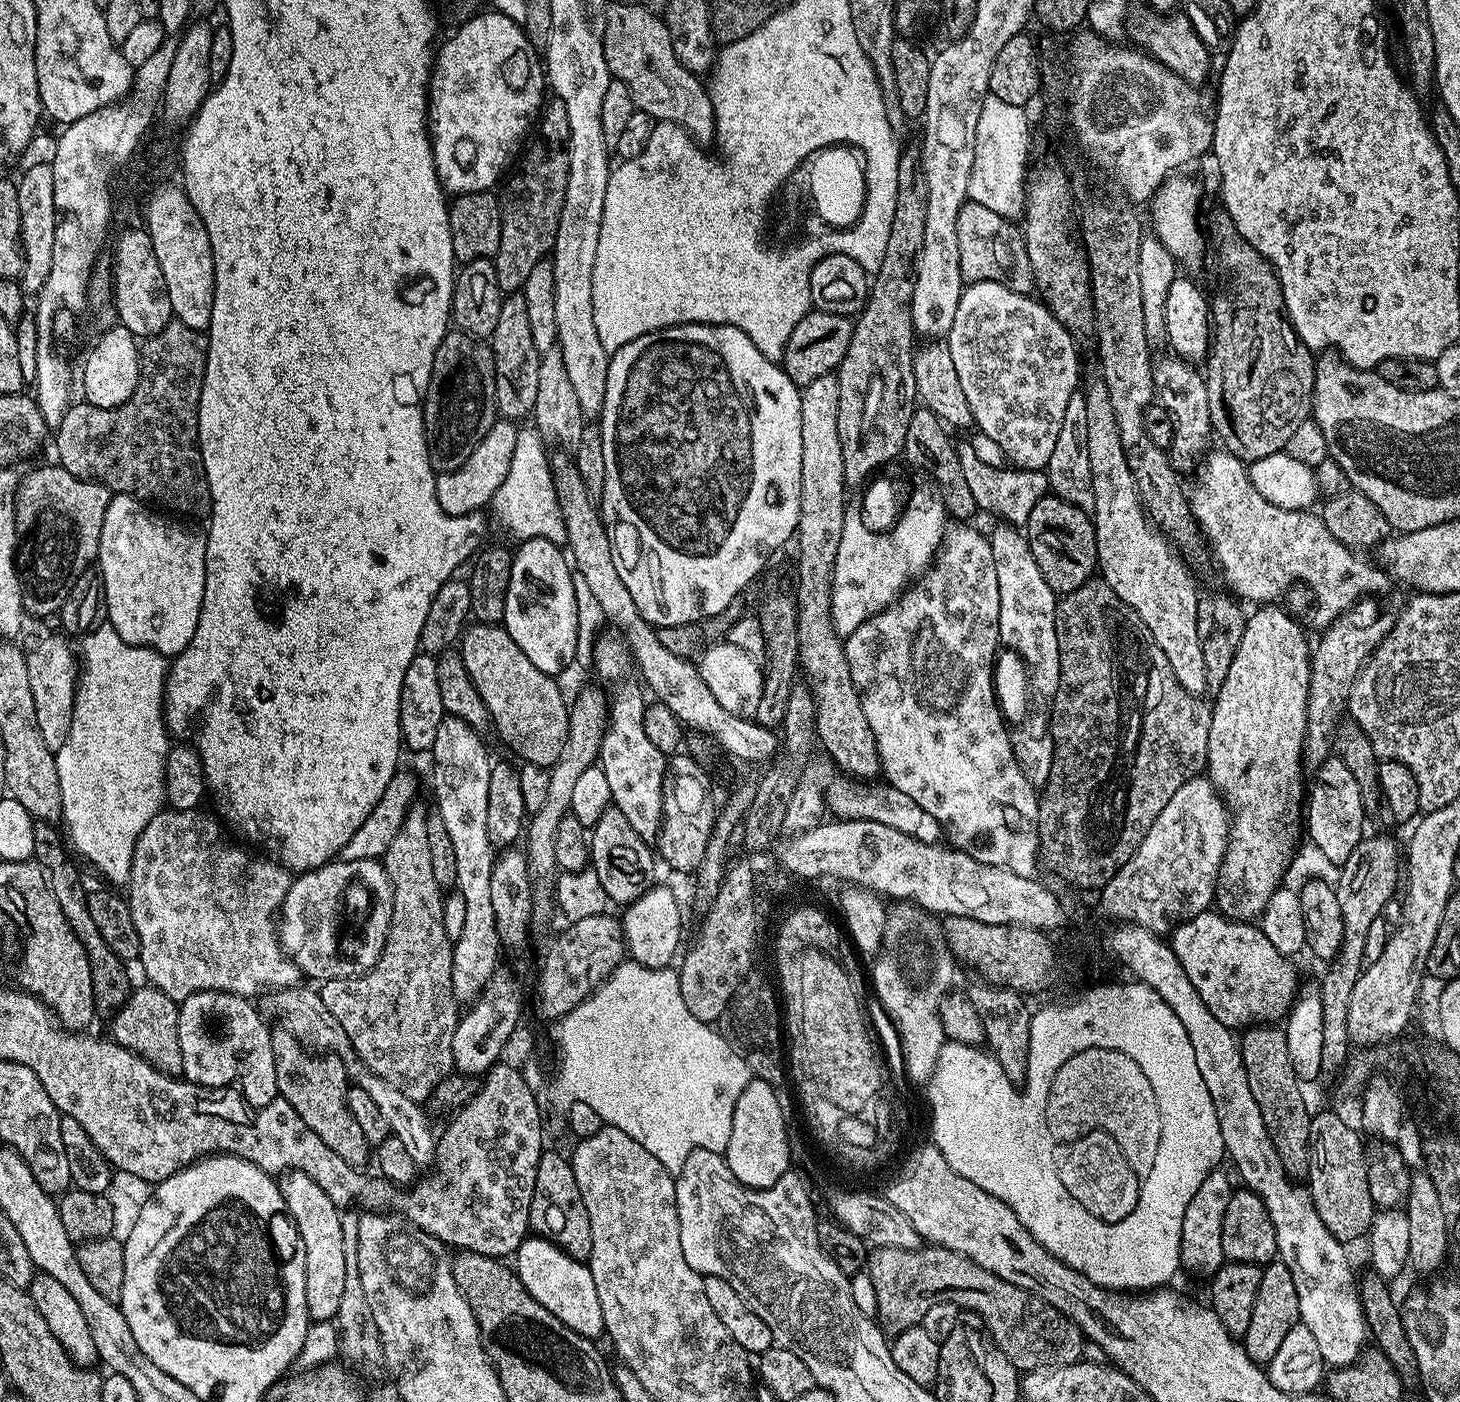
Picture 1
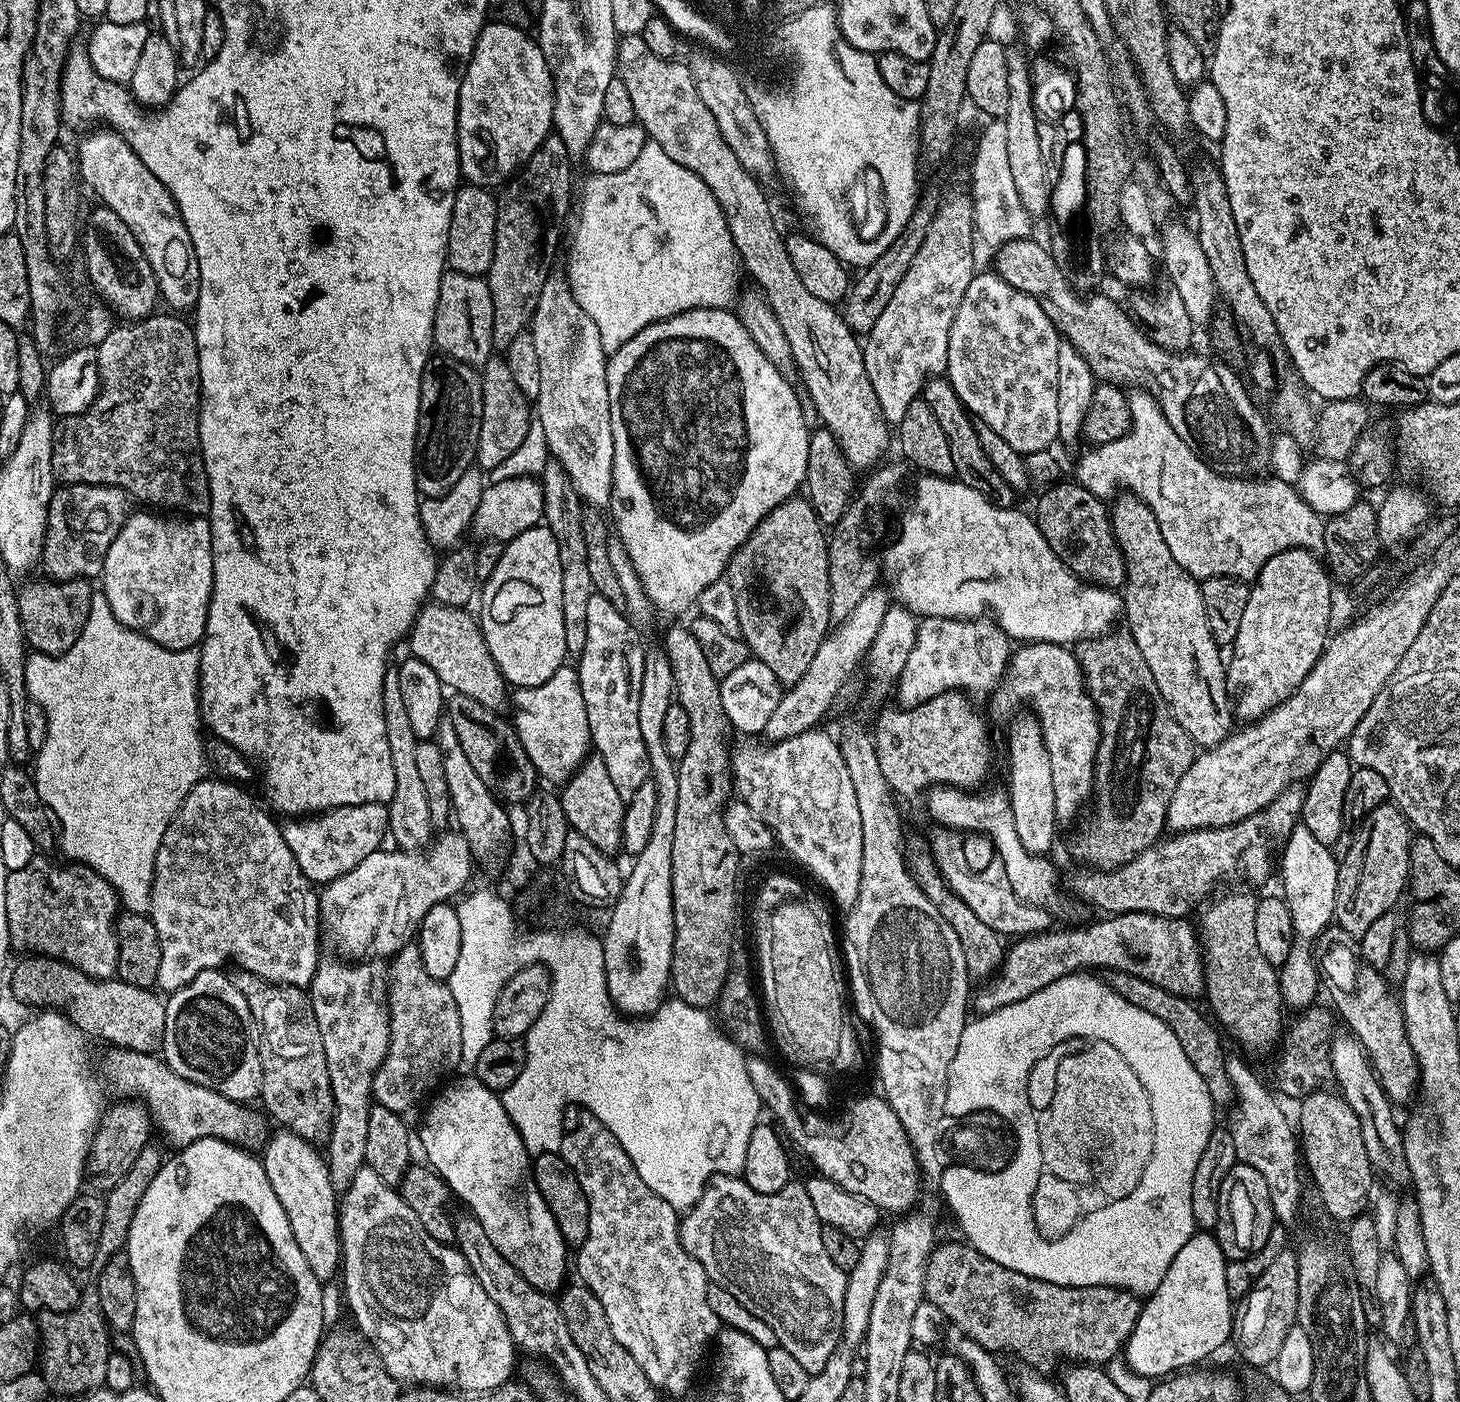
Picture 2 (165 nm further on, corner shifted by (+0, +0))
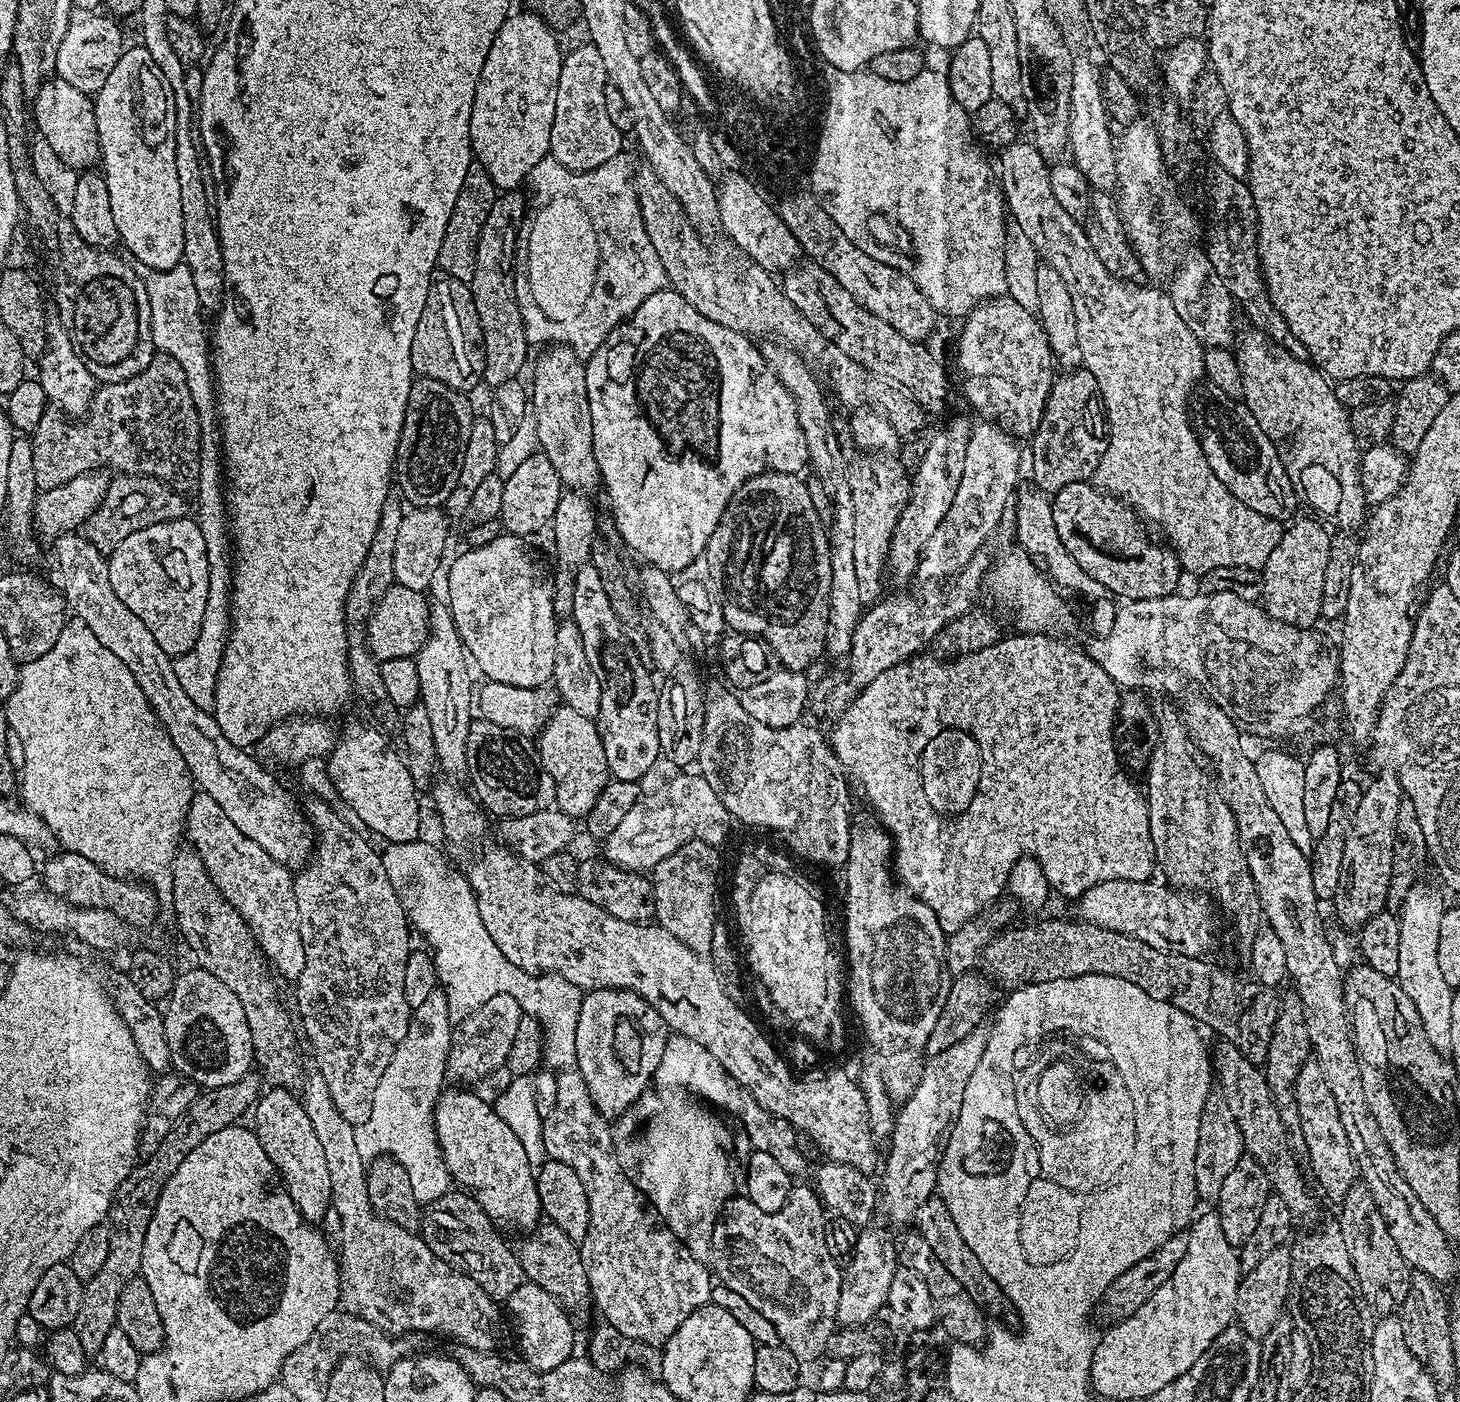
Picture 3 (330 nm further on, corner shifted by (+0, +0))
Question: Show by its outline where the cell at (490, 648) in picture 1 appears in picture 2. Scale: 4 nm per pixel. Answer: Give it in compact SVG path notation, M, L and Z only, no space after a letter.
M435 602L425 603L420 613L416 615L416 621L412 624L412 630L407 637L406 644L412 647L410 649L411 655L426 662L426 666L430 666L430 670L434 670L434 674L438 674L445 689L462 696L469 696L474 702L482 702L482 706L487 708L503 709L503 704L507 705L510 700L509 689L506 687L503 674L498 670L498 666L490 654L490 646L486 646L486 638L480 629L479 619L473 613L471 616L468 612L470 611L464 608L448 608L446 605Z

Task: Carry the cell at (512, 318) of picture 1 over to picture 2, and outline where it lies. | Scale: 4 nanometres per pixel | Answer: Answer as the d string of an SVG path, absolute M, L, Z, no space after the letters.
M493 354L485 362L480 372L482 382L482 422L480 423L480 437L476 447L475 463L481 469L491 470L502 466L518 445L526 438L526 430L532 425L529 397L522 394L518 382L514 382L514 374L510 374L507 359L498 358Z

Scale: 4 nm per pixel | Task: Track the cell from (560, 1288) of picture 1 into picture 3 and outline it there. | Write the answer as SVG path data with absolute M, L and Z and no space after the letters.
M466 1090L443 1091L434 1108L433 1123L437 1132L438 1146L441 1148L442 1158L448 1167L451 1179L461 1189L470 1190L475 1200L480 1203L482 1210L501 1229L508 1227L531 1230L541 1223L540 1199L536 1189L534 1164L531 1164L530 1153L518 1142L518 1134L510 1130L506 1121L495 1112L495 1107L480 1098L478 1095Z

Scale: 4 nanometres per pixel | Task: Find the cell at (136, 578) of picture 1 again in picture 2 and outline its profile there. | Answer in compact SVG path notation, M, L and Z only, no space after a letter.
M152 510L140 511L144 512L133 511L129 515L128 521L122 526L122 530L118 530L114 542L110 542L110 550L106 550L102 573L102 581L104 580L102 594L110 602L110 610L114 610L114 618L118 618L118 622L122 622L122 626L126 626L135 632L141 632L142 635L153 640L158 646L170 650L186 650L187 648L197 647L204 638L210 594L212 593L212 527L204 518L177 518L172 514L157 514Z

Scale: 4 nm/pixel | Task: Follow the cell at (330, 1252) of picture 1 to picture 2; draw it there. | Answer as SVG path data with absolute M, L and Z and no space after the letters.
M276 1131L269 1135L262 1149L266 1178L270 1178L270 1186L274 1194L278 1194L278 1202L282 1202L286 1218L290 1218L294 1242L298 1242L298 1250L302 1250L310 1270L314 1270L314 1278L321 1282L335 1281L342 1268L342 1245L338 1192L332 1186L328 1161L317 1145L306 1142L298 1133Z

